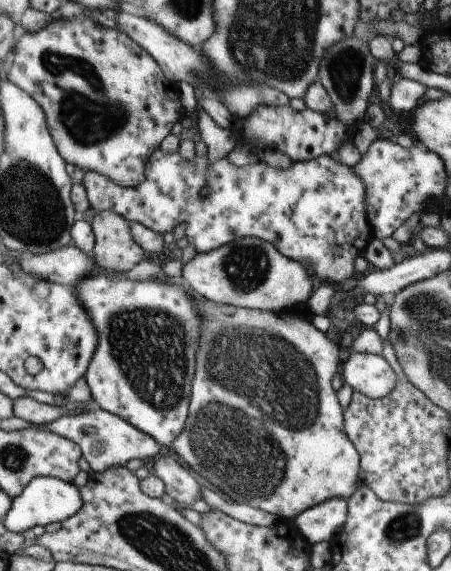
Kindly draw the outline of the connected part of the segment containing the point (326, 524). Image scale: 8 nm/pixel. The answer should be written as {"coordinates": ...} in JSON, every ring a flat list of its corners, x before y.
{"coordinates":[[328,499,303,511,294,523,306,543,329,542,336,533,344,529,348,515,348,499]]}

